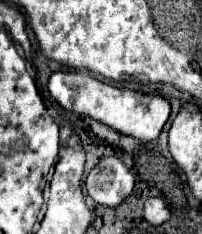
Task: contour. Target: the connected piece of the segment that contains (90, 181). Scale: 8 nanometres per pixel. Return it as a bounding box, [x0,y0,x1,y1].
[86,157,134,207]

